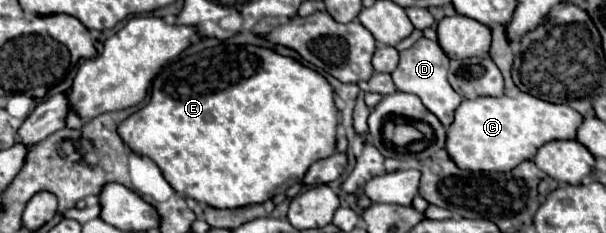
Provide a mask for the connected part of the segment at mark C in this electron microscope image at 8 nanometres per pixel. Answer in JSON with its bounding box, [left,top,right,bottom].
[444,94,582,172]

